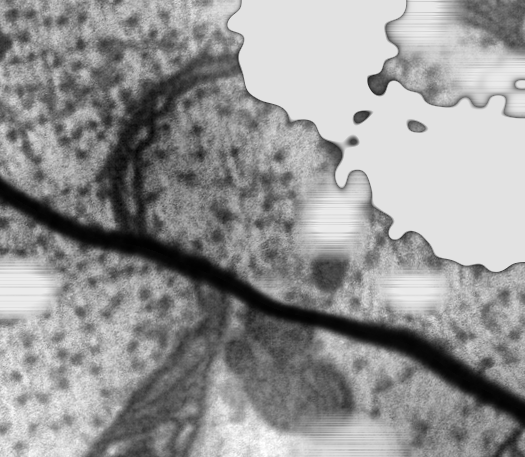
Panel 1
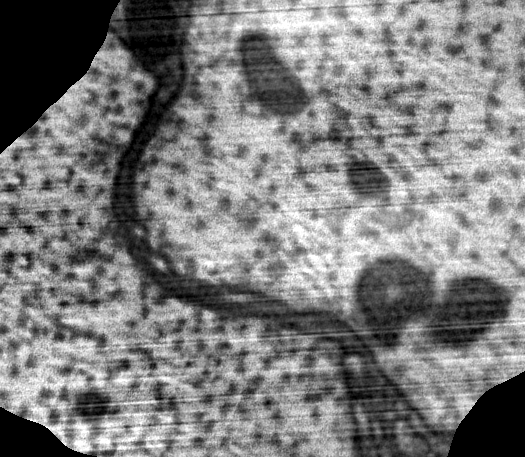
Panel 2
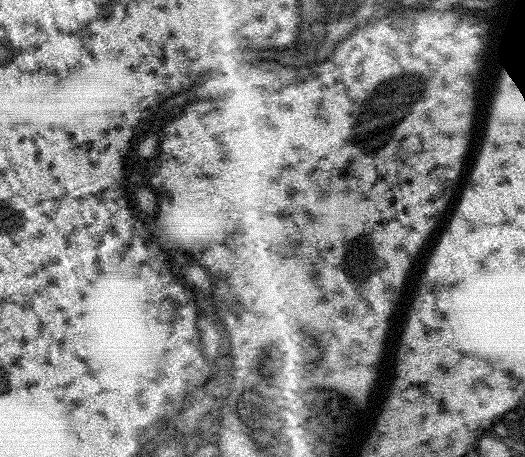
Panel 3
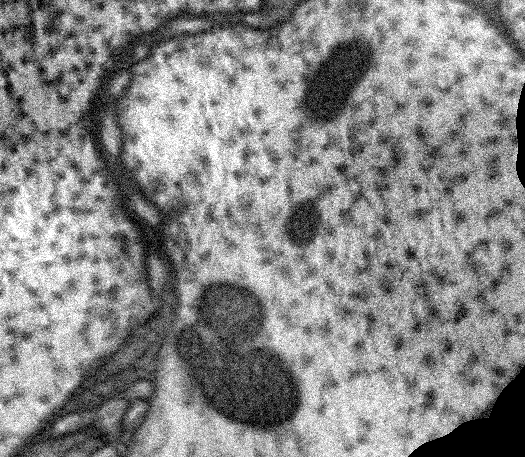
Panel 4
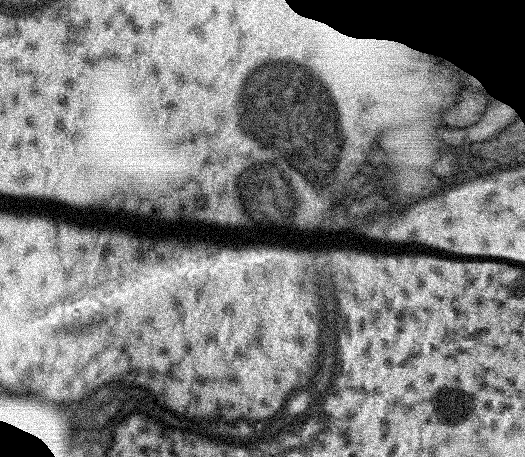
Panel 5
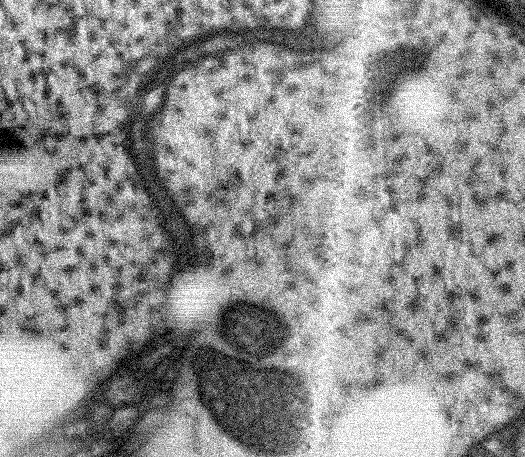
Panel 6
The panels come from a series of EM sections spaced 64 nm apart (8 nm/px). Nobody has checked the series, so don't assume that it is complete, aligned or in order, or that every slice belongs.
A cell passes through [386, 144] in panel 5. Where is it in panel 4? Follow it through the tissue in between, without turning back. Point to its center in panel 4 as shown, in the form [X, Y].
[135, 415]

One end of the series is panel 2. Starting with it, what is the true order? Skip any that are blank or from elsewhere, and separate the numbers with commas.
2, 1, 4, 3, 6, 5

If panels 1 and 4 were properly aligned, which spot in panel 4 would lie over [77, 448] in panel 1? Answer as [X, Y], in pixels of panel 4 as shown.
[26, 423]

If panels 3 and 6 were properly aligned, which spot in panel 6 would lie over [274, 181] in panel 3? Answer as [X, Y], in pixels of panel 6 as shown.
[267, 163]

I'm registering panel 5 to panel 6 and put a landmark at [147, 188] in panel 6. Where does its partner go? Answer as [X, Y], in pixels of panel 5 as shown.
[336, 308]

